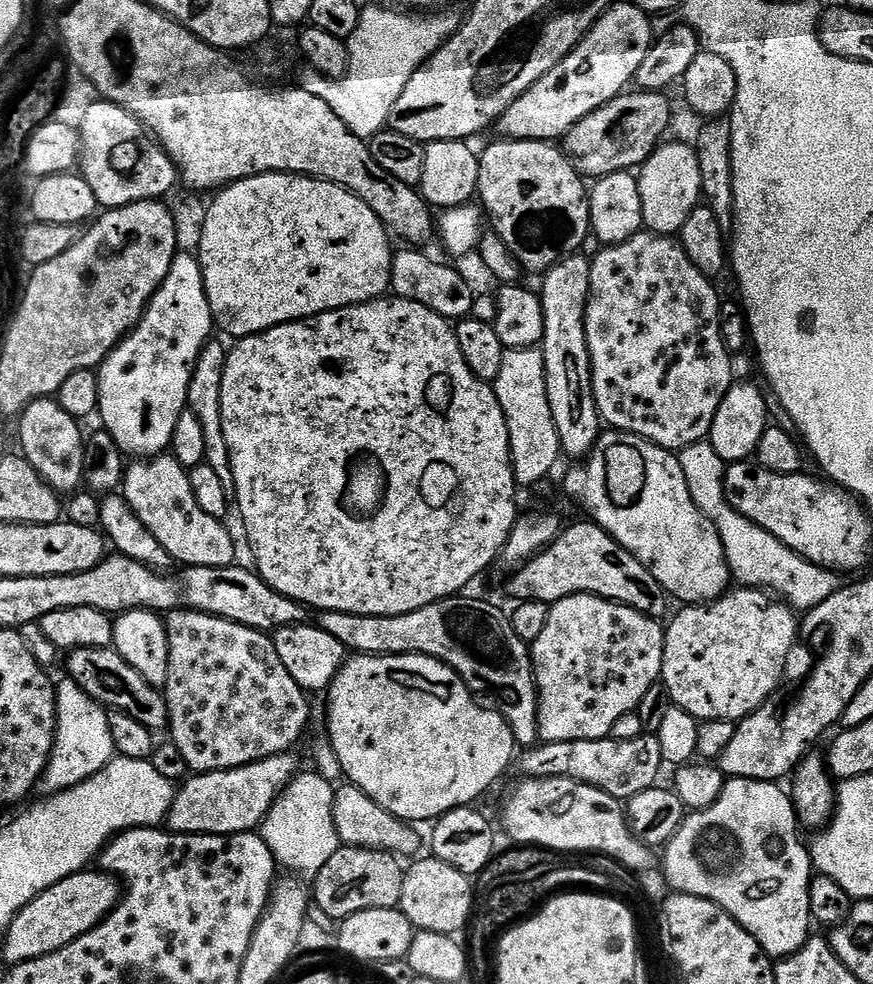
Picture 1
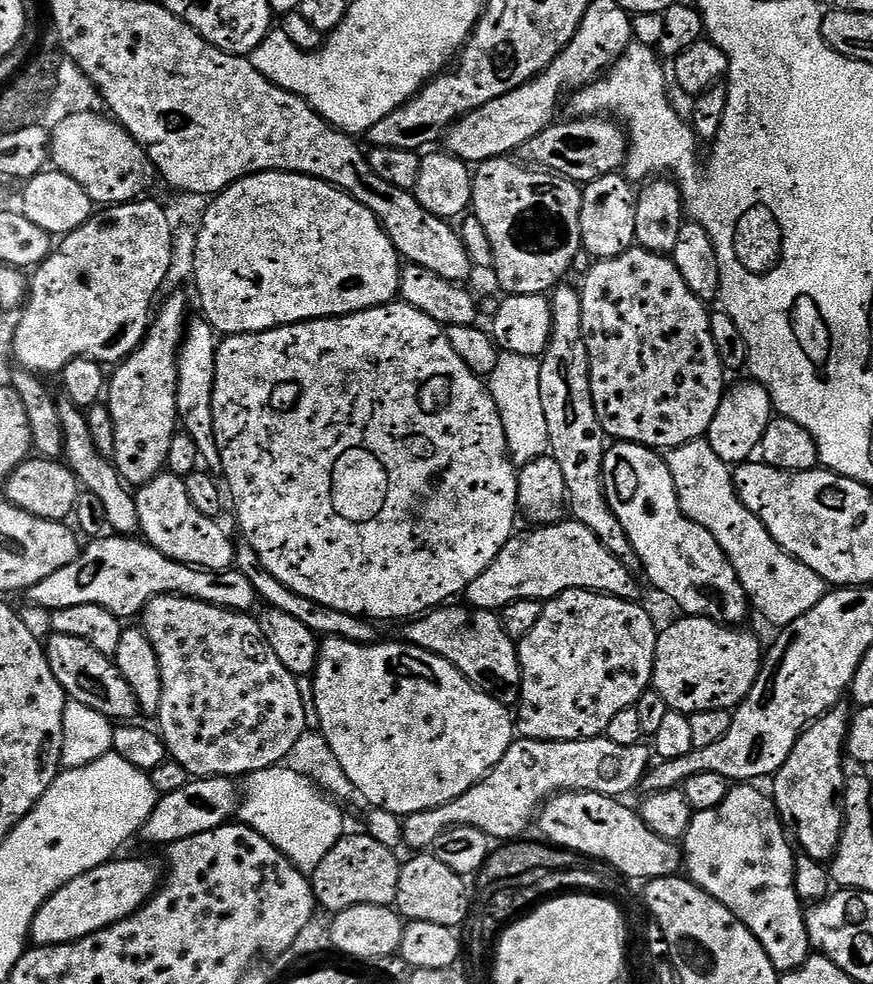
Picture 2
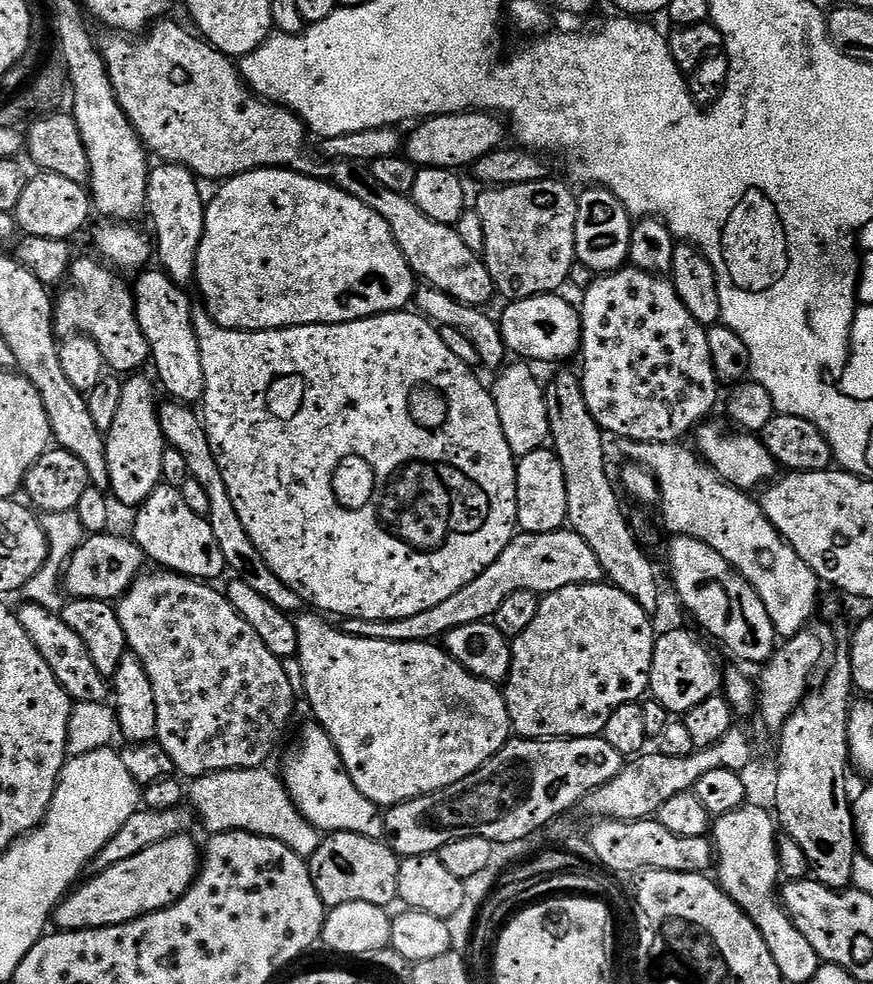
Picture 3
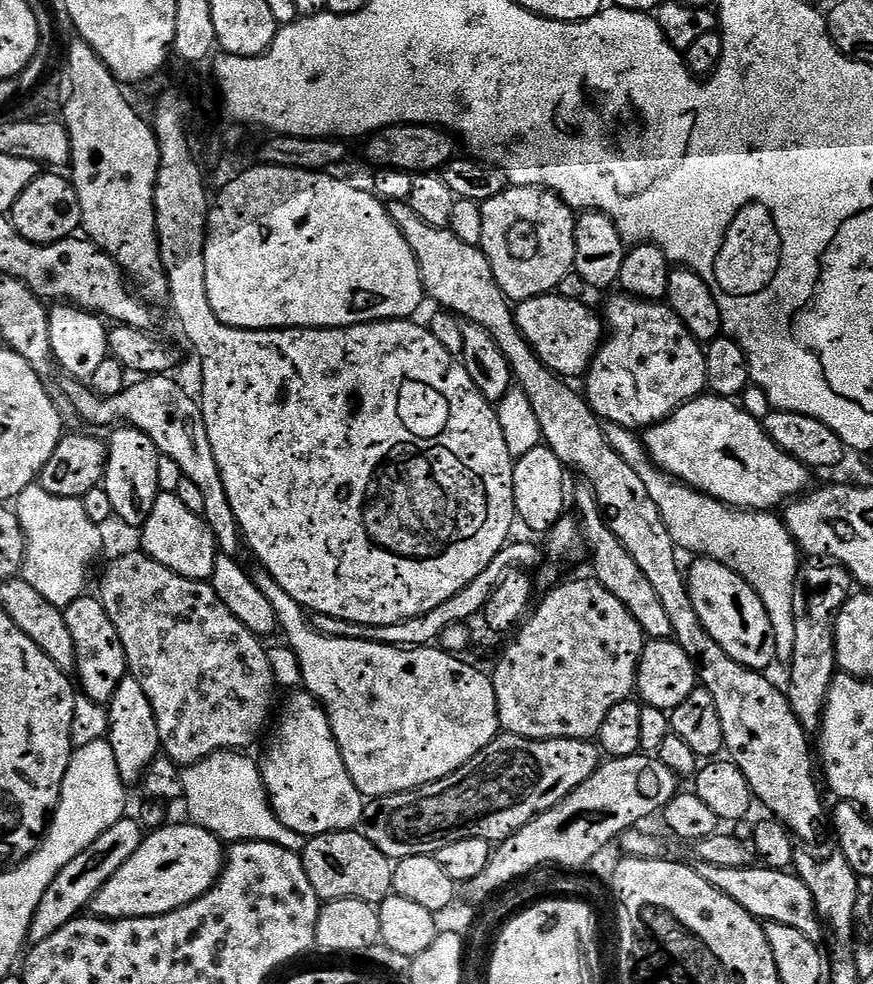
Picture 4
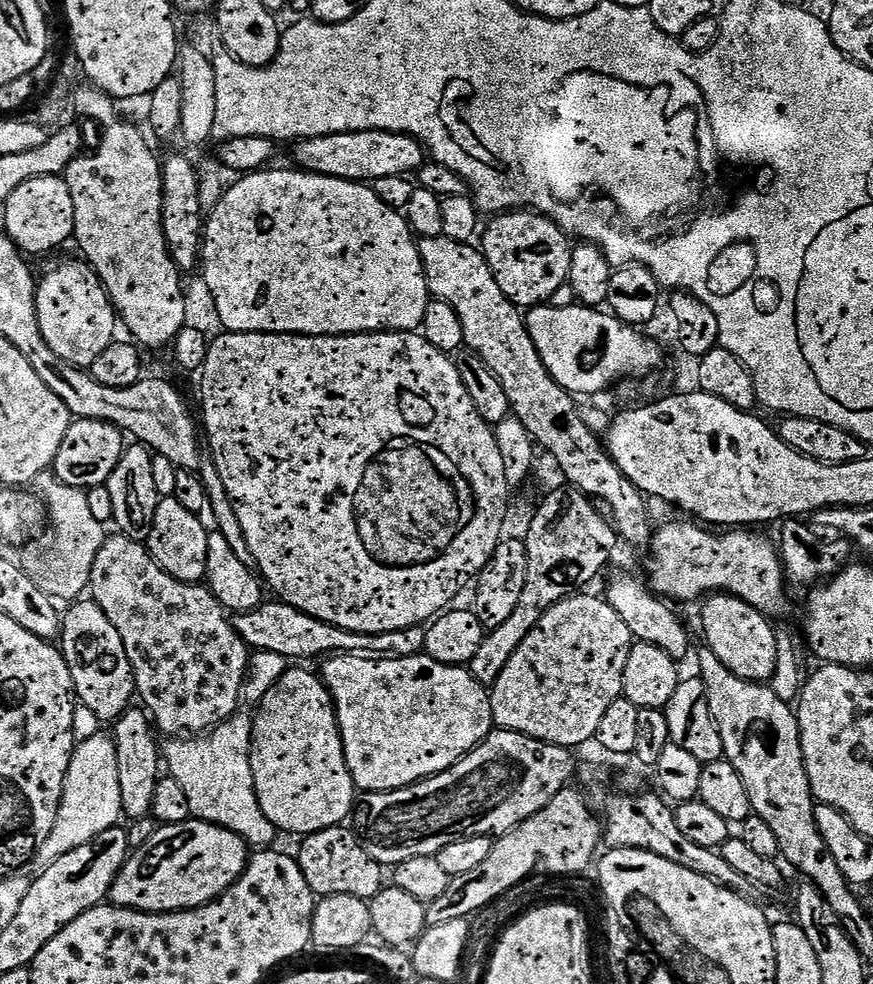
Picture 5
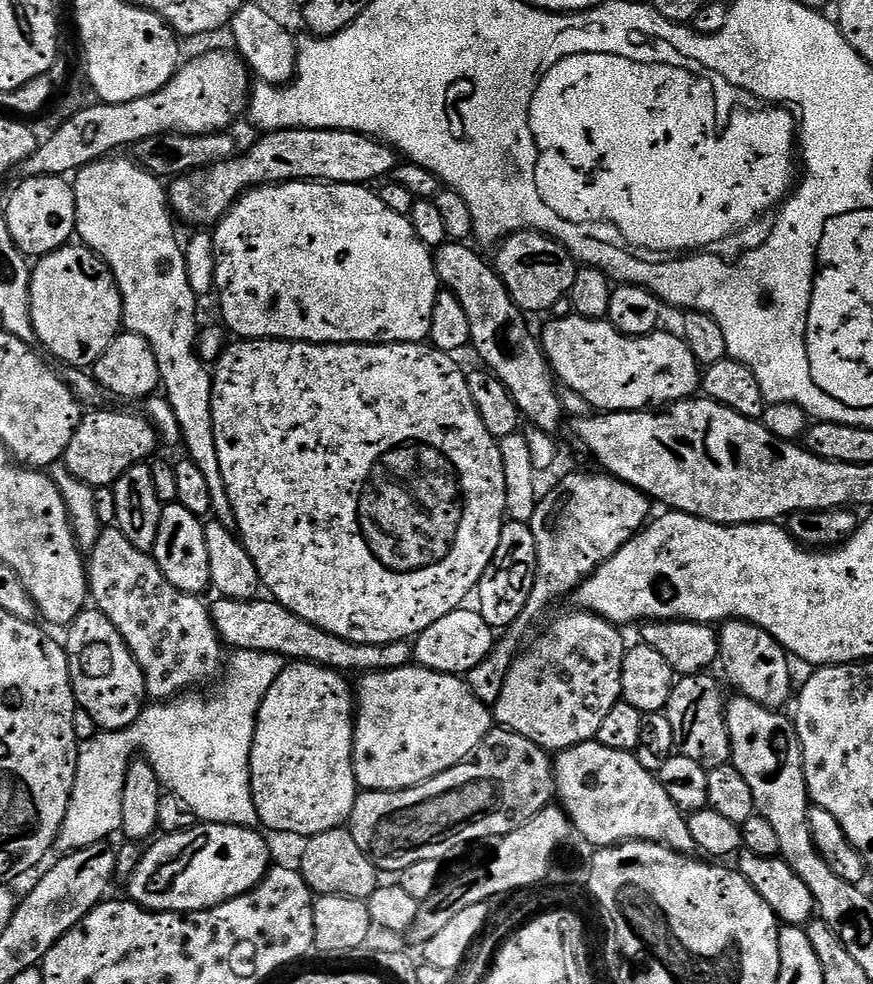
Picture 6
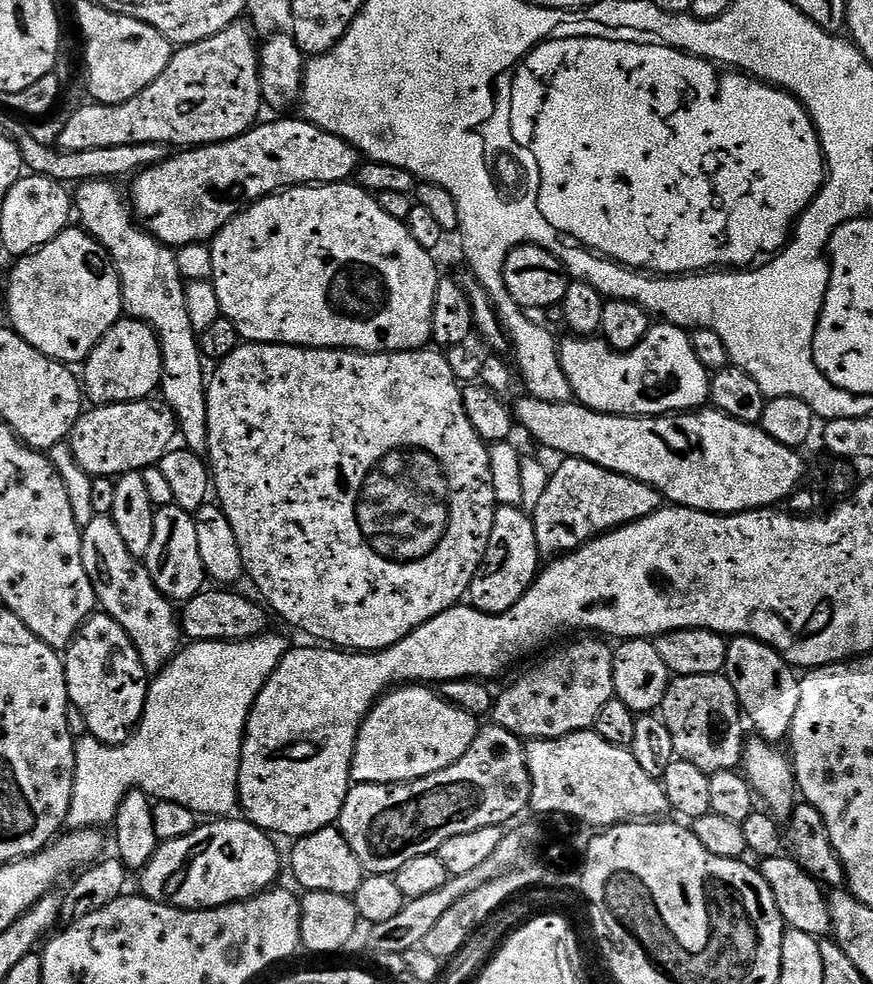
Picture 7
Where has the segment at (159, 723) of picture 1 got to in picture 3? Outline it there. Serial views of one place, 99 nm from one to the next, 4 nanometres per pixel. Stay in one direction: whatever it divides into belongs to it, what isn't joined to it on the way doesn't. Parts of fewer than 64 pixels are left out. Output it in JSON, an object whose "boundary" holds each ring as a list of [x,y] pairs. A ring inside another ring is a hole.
{"boundary":[[[24,602],[21,605],[21,608],[15,609],[18,622],[22,630],[26,630],[30,642],[38,646],[38,654],[46,658],[46,666],[54,670],[54,678],[58,678],[62,690],[66,690],[68,697],[78,704],[105,703],[110,696],[109,681],[100,673],[98,666],[94,666],[94,658],[90,658],[90,650],[86,650],[86,642],[82,642],[82,638],[78,638],[78,634],[74,634],[70,626],[66,626],[63,615],[46,610],[37,604]]]}

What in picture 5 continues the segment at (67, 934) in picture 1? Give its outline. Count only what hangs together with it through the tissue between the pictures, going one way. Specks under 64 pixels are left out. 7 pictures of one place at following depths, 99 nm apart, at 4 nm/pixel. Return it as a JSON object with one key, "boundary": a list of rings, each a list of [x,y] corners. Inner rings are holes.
{"boundary":[[[195,818],[181,824],[166,824],[157,827],[152,837],[141,848],[129,855],[124,869],[112,883],[110,900],[118,908],[135,908],[138,912],[183,912],[200,908],[220,899],[241,876],[250,861],[250,846],[238,834],[217,824]]]}

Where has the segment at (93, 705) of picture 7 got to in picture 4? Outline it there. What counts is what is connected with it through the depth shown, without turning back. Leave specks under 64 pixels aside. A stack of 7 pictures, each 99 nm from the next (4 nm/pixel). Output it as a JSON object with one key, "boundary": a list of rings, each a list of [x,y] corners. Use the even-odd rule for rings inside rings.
{"boundary":[[[92,594],[79,596],[70,602],[70,606],[63,609],[63,614],[66,626],[70,626],[70,638],[74,638],[75,669],[80,674],[79,691],[94,702],[107,706],[124,677],[129,675],[128,659],[122,650],[118,630],[114,630],[114,622],[110,622],[110,614],[106,614],[100,599]]]}

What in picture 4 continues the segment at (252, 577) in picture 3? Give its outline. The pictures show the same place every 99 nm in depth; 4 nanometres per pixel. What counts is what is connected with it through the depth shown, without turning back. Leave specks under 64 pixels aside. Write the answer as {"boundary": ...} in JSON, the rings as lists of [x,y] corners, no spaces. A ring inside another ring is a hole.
{"boundary":[[[168,374],[140,378],[113,396],[99,396],[83,380],[65,379],[62,387],[85,425],[97,424],[100,428],[108,429],[113,426],[137,428],[150,437],[161,456],[174,458],[184,472],[185,479],[194,482],[202,493],[205,503],[203,518],[215,534],[217,549],[225,556],[239,557],[240,548],[242,552],[240,527],[226,496],[221,472],[217,470],[199,401],[193,393],[191,395],[178,381],[172,379],[176,378]]]}

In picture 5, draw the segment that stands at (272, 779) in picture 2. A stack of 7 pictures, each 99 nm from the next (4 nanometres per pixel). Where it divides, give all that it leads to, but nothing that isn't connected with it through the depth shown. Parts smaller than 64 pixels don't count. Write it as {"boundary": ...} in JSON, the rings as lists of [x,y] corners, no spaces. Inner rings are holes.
{"boundary":[[[237,714],[195,738],[172,738],[167,743],[162,748],[163,763],[172,777],[182,782],[195,819],[222,826],[260,850],[275,845],[276,827],[262,814],[254,790],[251,715]]]}

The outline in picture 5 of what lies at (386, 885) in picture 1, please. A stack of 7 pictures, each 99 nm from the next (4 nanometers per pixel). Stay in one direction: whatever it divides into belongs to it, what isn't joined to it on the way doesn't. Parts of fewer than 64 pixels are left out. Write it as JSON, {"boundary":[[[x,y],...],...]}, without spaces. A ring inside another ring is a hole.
{"boundary":[[[351,827],[327,828],[303,837],[299,844],[300,869],[310,890],[315,892],[317,897],[346,894],[370,902],[379,894],[380,889],[385,887],[385,869],[364,849],[364,843]]]}

